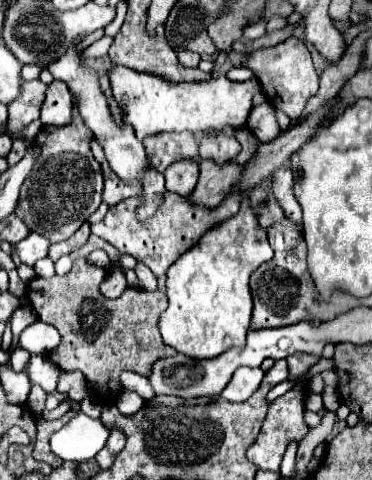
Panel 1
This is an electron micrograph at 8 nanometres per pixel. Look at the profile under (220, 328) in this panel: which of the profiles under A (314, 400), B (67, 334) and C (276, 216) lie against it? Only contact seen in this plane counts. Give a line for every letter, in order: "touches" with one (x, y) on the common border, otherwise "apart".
A: apart
B: touches (159, 331)
C: touches (259, 223)

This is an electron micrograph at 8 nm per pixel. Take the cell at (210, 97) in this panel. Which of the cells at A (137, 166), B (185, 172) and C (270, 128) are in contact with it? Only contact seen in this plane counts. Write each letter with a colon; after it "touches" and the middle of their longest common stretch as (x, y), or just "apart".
A: touches (133, 130)
B: apart
C: touches (248, 116)

